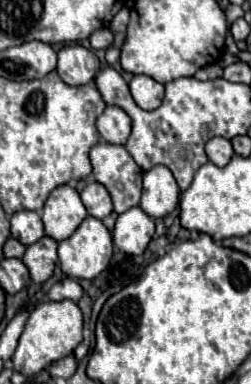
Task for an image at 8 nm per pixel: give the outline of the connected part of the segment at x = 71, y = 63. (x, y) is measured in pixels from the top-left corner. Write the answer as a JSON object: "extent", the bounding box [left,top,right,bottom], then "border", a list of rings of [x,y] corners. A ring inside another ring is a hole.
{"extent":[57,45,101,87],"border":[[[67,45],[59,51],[57,73],[71,87],[87,85],[99,71],[99,67],[101,65],[95,53],[81,45]]]}

